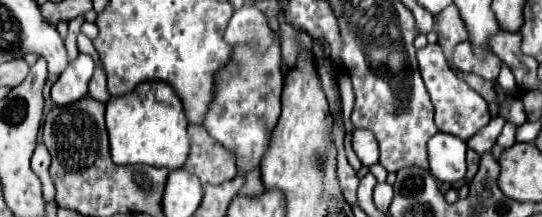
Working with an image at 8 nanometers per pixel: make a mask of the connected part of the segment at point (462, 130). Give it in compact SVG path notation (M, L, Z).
M427 44L425 48L417 50L417 60L419 60L419 70L421 70L421 76L425 80L427 92L431 96L433 106L435 106L435 124L441 132L449 132L453 136L469 140L483 126L489 124L491 116L487 110L487 102L451 72L439 44Z

